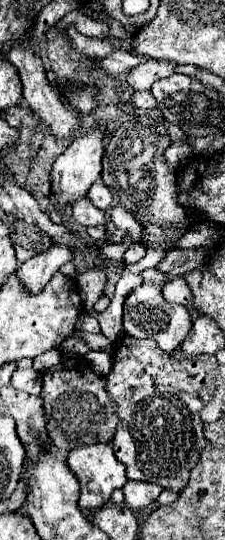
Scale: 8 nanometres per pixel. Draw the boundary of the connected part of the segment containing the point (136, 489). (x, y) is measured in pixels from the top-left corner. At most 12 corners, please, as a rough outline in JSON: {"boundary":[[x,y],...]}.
{"boundary":[[128,481],[122,487],[126,503],[142,509],[156,503],[162,487]]}

